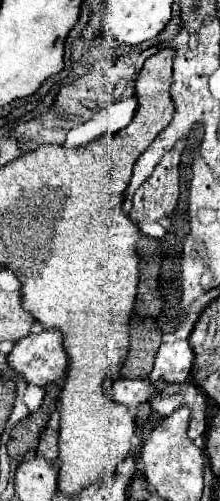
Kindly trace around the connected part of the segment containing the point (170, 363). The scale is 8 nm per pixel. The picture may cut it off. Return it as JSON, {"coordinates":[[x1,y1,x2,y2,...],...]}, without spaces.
{"coordinates":[[175,340,175,342,165,342,157,350,155,366,149,374,151,382,165,378,167,382,185,382,187,376,191,374,193,366,193,350,187,340]]}

